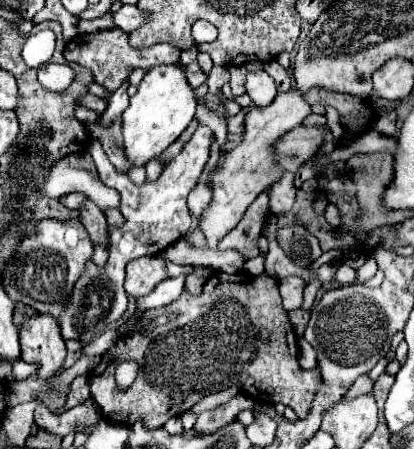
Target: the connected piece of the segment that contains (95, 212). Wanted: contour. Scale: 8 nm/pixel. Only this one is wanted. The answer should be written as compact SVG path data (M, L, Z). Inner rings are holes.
M87 201L83 207L79 207L79 213L81 213L81 223L87 229L93 245L109 249L109 223L105 215L99 211L99 207L93 205L93 201Z

